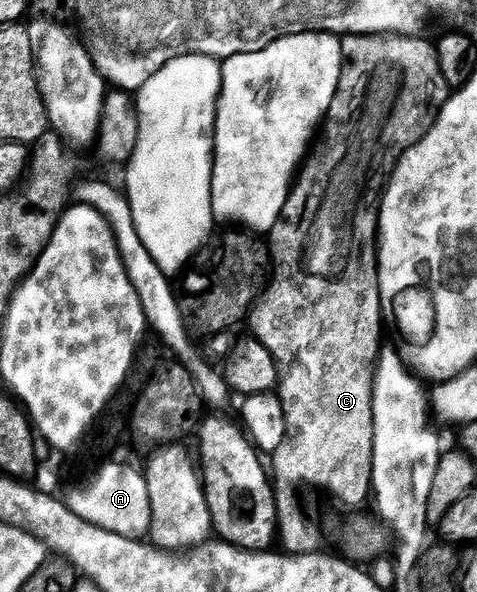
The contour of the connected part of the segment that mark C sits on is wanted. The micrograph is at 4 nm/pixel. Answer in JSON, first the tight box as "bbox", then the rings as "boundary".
{"bbox":[250,33,450,465],"boundary":[[[354,33],[341,40],[344,66],[338,79],[338,91],[330,103],[327,117],[322,122],[322,136],[311,146],[306,160],[295,178],[292,192],[286,199],[286,207],[282,207],[282,215],[278,219],[278,223],[274,223],[271,233],[266,237],[268,249],[272,252],[272,278],[268,281],[268,290],[264,294],[259,294],[258,300],[251,310],[252,331],[250,333],[253,338],[260,341],[262,347],[266,347],[266,351],[275,361],[279,377],[278,396],[282,403],[284,422],[288,428],[286,444],[291,449],[302,449],[302,453],[306,449],[312,449],[312,457],[316,455],[318,465],[324,463],[322,461],[324,457],[328,457],[326,463],[336,465],[338,461],[332,457],[338,457],[338,455],[332,455],[332,453],[368,453],[368,445],[374,445],[372,404],[374,403],[377,362],[382,354],[380,336],[383,335],[384,328],[386,328],[384,308],[380,305],[380,284],[376,279],[380,198],[384,196],[388,179],[396,170],[400,156],[406,151],[410,151],[410,147],[417,145],[432,130],[450,96],[448,84],[442,75],[442,67],[438,63],[435,44],[419,45],[420,43],[415,37],[399,37],[396,33]]]}

